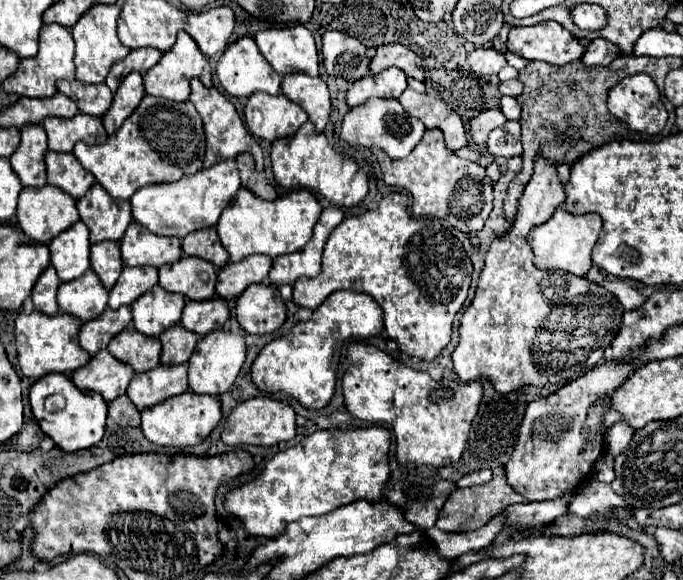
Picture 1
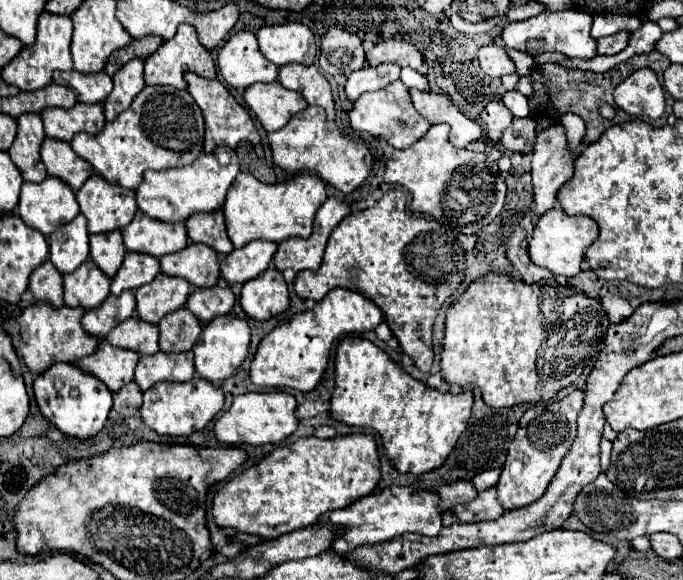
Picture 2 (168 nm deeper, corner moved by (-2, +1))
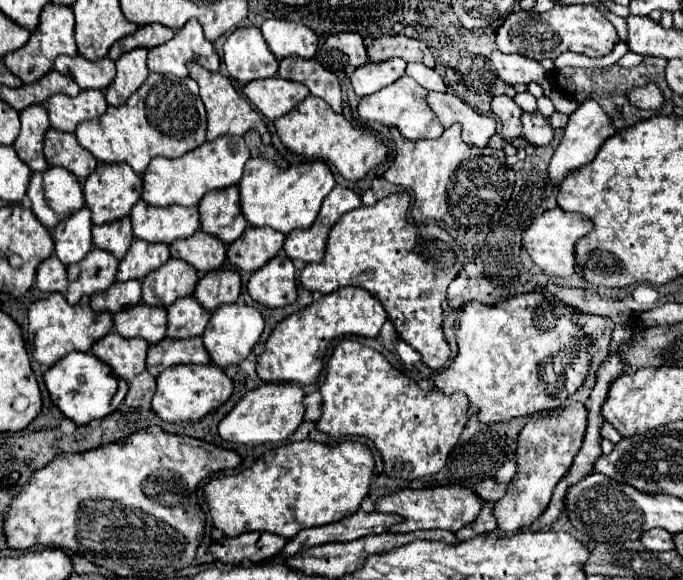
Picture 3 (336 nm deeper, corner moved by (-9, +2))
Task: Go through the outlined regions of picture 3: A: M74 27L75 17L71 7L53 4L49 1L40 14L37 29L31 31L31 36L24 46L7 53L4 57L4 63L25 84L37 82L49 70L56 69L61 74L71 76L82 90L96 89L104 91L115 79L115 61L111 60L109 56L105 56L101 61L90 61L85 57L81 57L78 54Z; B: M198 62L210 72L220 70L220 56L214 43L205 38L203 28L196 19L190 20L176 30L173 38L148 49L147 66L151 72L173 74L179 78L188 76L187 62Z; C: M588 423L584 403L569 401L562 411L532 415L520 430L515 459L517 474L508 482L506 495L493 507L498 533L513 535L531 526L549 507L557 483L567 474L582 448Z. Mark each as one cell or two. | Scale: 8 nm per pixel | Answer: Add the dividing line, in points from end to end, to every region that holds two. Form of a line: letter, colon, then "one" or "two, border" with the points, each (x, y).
A: two, border (77, 54), (72, 56), (60, 54), (54, 60), (54, 68)
B: one
C: one

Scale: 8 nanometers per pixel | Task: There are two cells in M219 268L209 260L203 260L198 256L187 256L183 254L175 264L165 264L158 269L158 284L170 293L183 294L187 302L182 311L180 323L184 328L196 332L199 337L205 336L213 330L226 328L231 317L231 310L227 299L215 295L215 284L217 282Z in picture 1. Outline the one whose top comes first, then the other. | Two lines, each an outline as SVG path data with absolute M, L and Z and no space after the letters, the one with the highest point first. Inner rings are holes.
M183 254L175 264L158 269L158 284L165 291L183 294L187 300L208 300L215 297L218 271L209 260Z
M215 297L203 301L187 300L180 323L184 328L196 332L199 337L213 330L226 328L231 317L227 299Z

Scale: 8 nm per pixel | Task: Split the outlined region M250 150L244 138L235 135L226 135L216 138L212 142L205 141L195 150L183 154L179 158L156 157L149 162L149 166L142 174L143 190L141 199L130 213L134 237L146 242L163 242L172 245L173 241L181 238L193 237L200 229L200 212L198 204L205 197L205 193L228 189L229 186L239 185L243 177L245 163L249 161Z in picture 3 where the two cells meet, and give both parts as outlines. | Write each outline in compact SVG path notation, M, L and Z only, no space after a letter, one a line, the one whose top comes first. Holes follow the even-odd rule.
M226 135L212 142L205 141L195 150L183 154L179 158L156 157L142 174L143 190L141 199L147 204L159 207L172 205L198 206L205 193L228 189L229 186L239 185L243 177L245 163L249 161L250 150L244 138Z
M140 199L136 206L133 206L129 216L134 237L146 242L172 245L173 241L193 237L193 234L200 229L198 206L159 207Z

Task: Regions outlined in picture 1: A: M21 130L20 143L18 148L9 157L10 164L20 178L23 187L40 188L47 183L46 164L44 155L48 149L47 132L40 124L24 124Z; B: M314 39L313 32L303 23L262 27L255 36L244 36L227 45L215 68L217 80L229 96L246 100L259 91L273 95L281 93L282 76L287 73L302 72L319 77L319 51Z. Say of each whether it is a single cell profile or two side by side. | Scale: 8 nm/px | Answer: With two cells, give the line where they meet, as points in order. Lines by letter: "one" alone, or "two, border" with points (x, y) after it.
A: one
B: two, border (253, 37), (260, 54), (282, 75)

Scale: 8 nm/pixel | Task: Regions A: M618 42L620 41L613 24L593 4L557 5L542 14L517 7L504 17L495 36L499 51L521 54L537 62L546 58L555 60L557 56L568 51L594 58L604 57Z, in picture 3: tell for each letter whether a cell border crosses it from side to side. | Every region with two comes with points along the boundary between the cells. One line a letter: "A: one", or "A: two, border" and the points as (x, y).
A: one

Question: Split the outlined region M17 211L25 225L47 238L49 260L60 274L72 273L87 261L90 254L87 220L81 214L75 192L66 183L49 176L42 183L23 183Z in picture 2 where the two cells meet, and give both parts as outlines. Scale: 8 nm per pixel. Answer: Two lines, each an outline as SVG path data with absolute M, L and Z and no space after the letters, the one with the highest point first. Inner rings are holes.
M49 176L42 183L22 184L17 211L25 225L39 231L46 238L53 231L57 231L58 227L70 223L70 220L74 220L78 214L81 214L75 192L70 189L70 186Z
M78 214L70 223L58 227L47 238L49 260L60 274L78 269L90 254L87 220Z

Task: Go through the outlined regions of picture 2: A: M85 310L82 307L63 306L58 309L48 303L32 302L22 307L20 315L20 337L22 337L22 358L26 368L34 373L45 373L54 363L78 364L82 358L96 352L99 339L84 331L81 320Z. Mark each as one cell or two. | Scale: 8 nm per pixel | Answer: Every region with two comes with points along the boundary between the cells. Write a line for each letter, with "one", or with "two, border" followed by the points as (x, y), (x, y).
A: one

